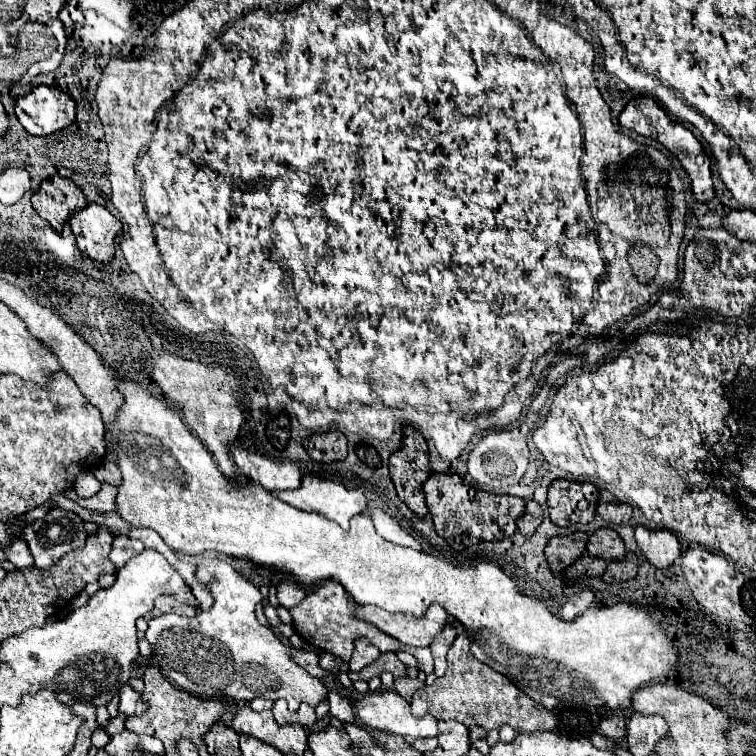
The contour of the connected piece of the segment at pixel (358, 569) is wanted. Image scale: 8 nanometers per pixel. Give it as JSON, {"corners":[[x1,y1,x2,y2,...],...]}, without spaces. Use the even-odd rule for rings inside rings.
{"corners":[[120,387,120,391,126,399,124,407,120,407,116,423,108,425,110,449,116,455,124,479,116,495,118,515,134,527,158,531,176,555,198,555,202,549,212,549,230,557,252,559,266,567,284,569,304,585,334,579,356,597,356,603,378,605,386,611,408,611,416,617,432,603,438,603,464,625,464,631,472,641,472,655,478,661,508,677,520,691,546,709,560,709,562,703,626,709,632,705,632,693,642,689,644,683,664,679,676,671,678,651,646,611,630,603,616,603,612,607,586,609,576,619,562,621,542,601,522,593,518,583,502,569,480,569,480,563,454,565,430,553,394,545,376,533,370,515,352,517,352,527,344,531,324,515,306,513,282,503,258,483,236,483,222,475,212,453,206,451,200,439,190,433,182,415,169,409,162,397,154,397,144,387,140,387,140,391,126,391]]}

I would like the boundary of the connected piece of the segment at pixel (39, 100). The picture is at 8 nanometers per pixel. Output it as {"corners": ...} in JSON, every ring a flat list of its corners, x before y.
{"corners":[[40,85,26,97,16,99,16,117,30,135,36,135,36,137,52,135,76,121,76,101,62,89]]}

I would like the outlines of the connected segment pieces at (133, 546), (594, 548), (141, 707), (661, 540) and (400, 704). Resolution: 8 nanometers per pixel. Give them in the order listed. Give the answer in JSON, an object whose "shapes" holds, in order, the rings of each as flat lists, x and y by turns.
{"shapes":[[[114,537,112,543,112,551,110,551,110,561,120,569,124,567,134,555,144,551,144,543,138,539,130,539,130,537]],[[602,527,588,539,588,553,594,557,604,557,606,561,624,559,624,541,614,529]],[[124,685,120,689,120,713,130,717,130,715,142,715,146,709,148,709,146,703,130,685]],[[644,525,636,527,636,543,644,551,646,559,662,569,674,563,676,557,680,557,680,543,676,535,672,535,666,529,648,529]],[[392,689,368,693,362,701,356,703,354,711,364,725,380,731,396,733,402,737,410,735,414,739,438,735,438,721,432,715,416,719,410,713,410,703]]]}

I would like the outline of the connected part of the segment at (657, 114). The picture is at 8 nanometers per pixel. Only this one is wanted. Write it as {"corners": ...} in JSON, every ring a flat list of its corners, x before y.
{"corners":[[636,97,632,99,624,111,620,113,620,125,626,129,636,131,638,135,650,137,654,141,658,141,662,147,666,147,670,153,674,153,678,157,678,161,682,163,682,167,686,169,690,183,692,183,692,193,696,197,696,201,710,201,714,197,714,187,712,187,712,173,710,173,710,157,704,153,704,147,700,145,700,141,692,135,690,129,686,129,680,123,672,123,672,119,664,113,664,109,652,99,652,97]]}

